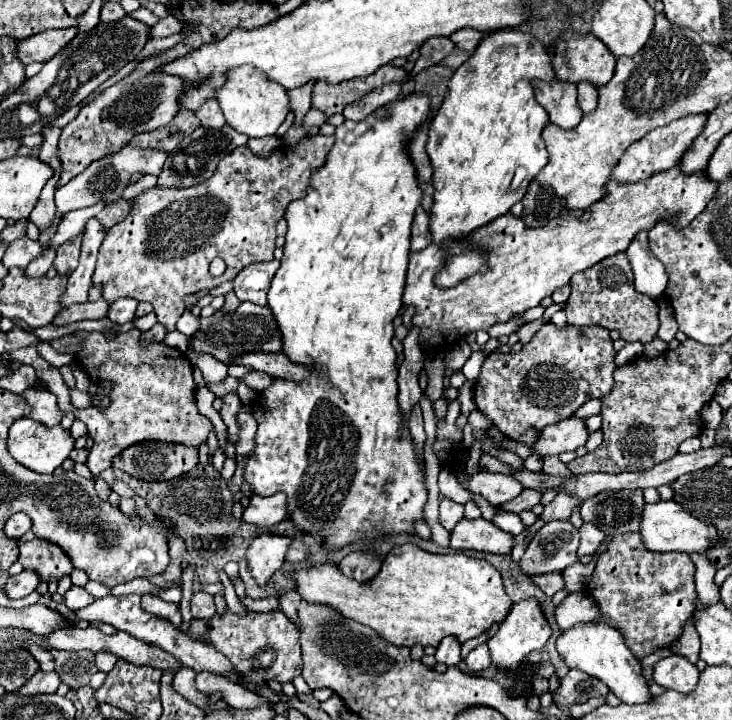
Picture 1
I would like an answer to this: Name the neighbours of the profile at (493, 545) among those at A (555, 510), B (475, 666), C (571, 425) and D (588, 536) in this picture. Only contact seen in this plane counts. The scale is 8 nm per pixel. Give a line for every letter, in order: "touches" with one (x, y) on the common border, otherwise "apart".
A: apart
B: apart
C: apart
D: apart

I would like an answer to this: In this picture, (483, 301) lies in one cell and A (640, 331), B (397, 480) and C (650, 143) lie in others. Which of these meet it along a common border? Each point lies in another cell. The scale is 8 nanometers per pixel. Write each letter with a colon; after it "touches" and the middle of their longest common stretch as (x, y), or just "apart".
A: touches (595, 264)
B: touches (405, 280)
C: touches (646, 177)

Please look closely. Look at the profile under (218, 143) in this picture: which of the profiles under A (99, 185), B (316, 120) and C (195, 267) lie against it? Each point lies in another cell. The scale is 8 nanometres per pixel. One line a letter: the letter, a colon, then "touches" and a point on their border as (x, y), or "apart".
A: touches (163, 164)
B: apart
C: touches (208, 177)

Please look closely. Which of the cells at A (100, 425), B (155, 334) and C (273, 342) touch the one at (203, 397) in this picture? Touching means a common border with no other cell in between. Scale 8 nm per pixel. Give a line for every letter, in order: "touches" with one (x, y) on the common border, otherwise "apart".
A: touches (202, 413)
B: apart
C: apart

